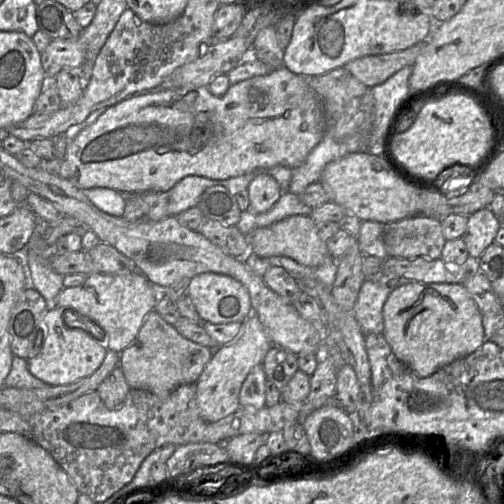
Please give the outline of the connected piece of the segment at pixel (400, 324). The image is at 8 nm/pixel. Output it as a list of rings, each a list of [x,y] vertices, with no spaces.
[[[408,281],[393,288],[384,304],[382,335],[401,363],[419,378],[426,378],[472,354],[486,342],[482,317],[462,283]]]

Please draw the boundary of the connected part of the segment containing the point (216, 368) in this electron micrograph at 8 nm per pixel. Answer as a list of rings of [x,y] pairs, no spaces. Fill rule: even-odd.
[[[251,313],[242,322],[242,334],[237,340],[210,349],[213,356],[195,384],[199,414],[205,421],[217,422],[233,414],[240,407],[239,394],[244,380],[255,366],[263,363],[271,347],[270,339],[259,318]]]

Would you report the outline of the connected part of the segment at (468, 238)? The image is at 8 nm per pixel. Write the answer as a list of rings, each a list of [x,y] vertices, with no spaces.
[[[485,207],[468,216],[466,232],[462,236],[471,261],[477,261],[497,235],[500,223],[497,216]]]

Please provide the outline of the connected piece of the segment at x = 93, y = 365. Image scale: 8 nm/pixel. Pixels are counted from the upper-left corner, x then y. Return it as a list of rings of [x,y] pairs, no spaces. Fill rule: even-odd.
[[[49,306],[47,308],[42,319],[47,326],[47,336],[39,353],[35,357],[27,359],[30,373],[50,386],[71,384],[90,376],[101,366],[108,351],[92,337],[93,331],[88,333],[83,329],[68,328],[64,323],[64,313],[67,310],[71,310],[71,308],[58,306]]]

